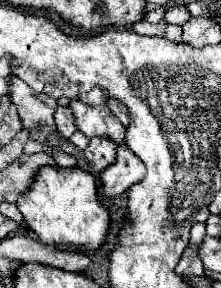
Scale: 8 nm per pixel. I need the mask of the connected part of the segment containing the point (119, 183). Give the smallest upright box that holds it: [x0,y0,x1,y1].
[101,143,145,197]

